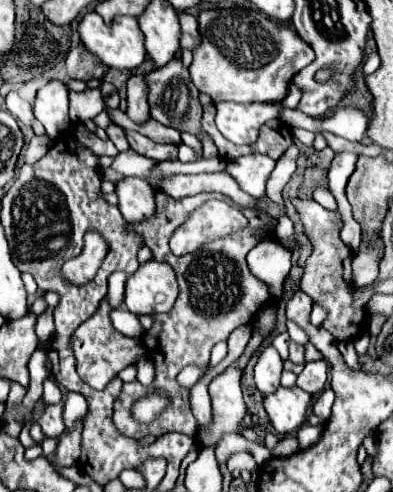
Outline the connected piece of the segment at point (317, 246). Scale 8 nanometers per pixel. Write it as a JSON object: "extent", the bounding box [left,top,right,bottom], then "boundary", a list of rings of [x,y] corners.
{"extent":[293,198,367,340],"boundary":[[[295,198],[293,204],[297,206],[297,214],[303,222],[303,228],[307,228],[307,236],[313,242],[313,254],[307,260],[305,274],[301,278],[301,290],[313,298],[313,302],[325,306],[329,310],[327,320],[323,322],[323,328],[335,336],[335,340],[353,340],[359,332],[361,326],[365,324],[367,312],[365,310],[355,310],[353,308],[353,290],[355,286],[349,282],[353,280],[351,272],[351,258],[353,252],[343,240],[339,238],[338,213],[331,210],[325,210],[321,204],[315,200],[299,200]]]}

